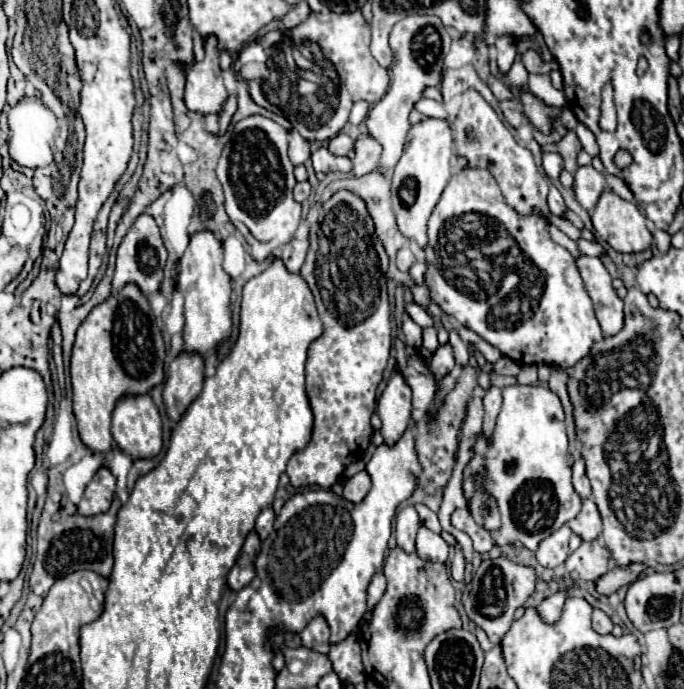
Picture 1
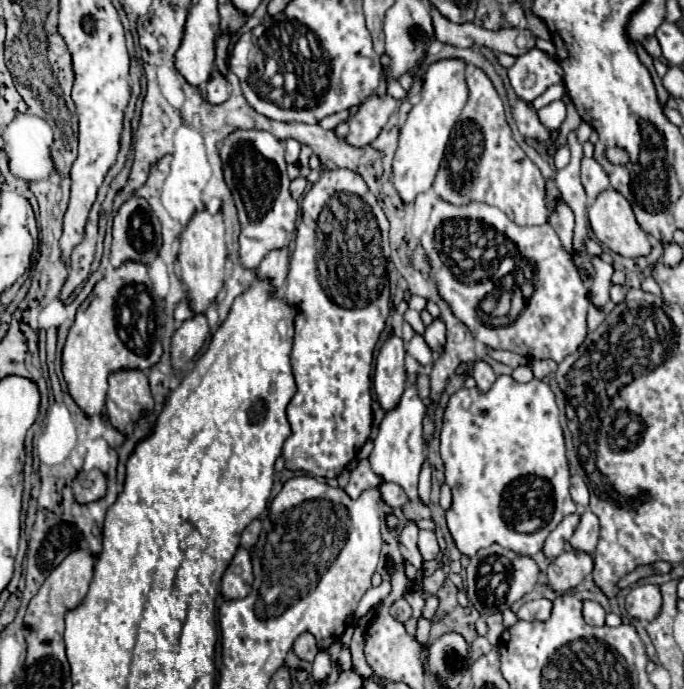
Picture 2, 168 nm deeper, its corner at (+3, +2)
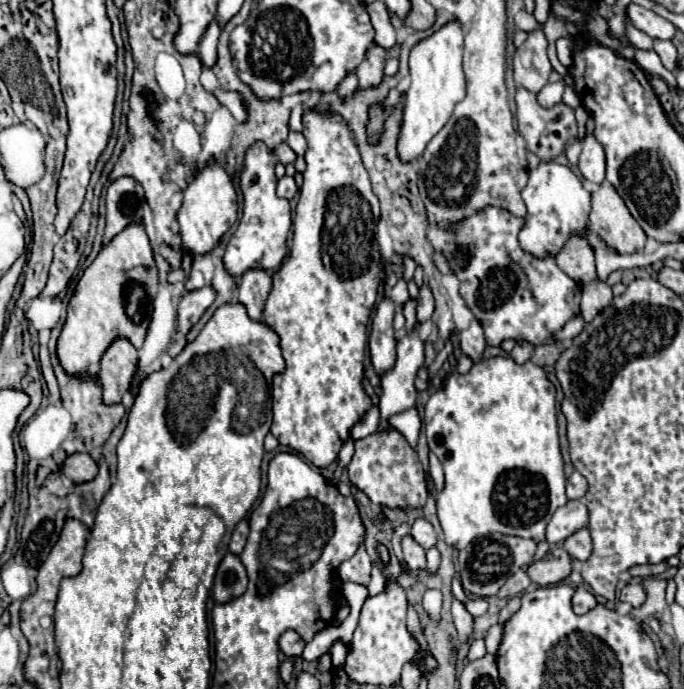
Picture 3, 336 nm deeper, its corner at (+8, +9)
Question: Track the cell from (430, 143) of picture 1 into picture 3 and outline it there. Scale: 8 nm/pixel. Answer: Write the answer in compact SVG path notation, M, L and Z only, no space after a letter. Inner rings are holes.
M449 23L441 27L437 33L417 43L411 49L409 69L411 69L411 89L405 93L403 119L397 139L397 155L401 161L411 163L421 157L427 143L443 129L449 121L455 103L465 97L465 75L461 67L463 57L463 31L461 25Z

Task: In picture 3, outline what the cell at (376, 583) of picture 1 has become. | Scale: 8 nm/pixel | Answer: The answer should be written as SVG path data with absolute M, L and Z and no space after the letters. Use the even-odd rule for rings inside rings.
M359 547L359 551L339 567L339 577L345 583L353 581L359 585L369 585L369 581L371 581L371 557L369 557L365 547Z

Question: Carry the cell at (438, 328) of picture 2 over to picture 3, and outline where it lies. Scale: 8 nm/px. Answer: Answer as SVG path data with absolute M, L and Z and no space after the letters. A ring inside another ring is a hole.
M425 285L417 297L417 319L419 319L419 323L429 321L433 317L433 311L435 311L435 301L433 301L431 289Z

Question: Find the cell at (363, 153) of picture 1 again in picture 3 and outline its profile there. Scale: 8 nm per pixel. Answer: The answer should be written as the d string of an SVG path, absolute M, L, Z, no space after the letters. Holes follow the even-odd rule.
M377 45L369 47L363 63L357 67L357 77L359 77L357 89L371 89L371 87L381 85L385 59L387 59L387 53L381 47L377 47Z

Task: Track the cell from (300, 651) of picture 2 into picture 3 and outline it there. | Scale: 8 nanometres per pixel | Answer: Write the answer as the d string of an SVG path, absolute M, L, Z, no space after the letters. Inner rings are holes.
M285 631L279 639L279 649L287 655L287 657L299 657L305 649L305 641L299 637L297 631Z

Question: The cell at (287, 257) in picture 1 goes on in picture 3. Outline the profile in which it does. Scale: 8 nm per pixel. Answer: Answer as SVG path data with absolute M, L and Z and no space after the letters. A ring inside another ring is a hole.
M249 269L239 281L239 301L247 305L251 319L261 319L265 301L273 289L273 277L267 269Z

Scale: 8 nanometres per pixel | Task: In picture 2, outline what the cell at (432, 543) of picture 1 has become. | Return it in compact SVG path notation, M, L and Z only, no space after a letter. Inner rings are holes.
M420 530L418 548L420 548L424 560L432 560L432 558L436 558L436 554L438 554L440 548L438 548L438 542L436 542L436 536L434 536L432 530Z

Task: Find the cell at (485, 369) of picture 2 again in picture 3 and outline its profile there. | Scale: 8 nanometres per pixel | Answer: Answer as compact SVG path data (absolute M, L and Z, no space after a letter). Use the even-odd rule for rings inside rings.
M471 321L471 327L459 333L459 341L461 341L461 349L463 355L467 355L473 363L483 361L483 349L485 349L485 337L483 337L483 329L479 325L479 321Z

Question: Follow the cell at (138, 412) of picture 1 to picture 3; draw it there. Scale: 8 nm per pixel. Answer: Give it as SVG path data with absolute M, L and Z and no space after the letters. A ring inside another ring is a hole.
M117 339L101 357L99 385L103 387L105 405L121 403L129 391L131 377L137 369L137 349L127 339Z

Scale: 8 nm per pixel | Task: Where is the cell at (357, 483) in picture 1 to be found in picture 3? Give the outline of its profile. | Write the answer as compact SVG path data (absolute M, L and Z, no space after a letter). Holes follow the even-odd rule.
M399 431L373 433L355 441L355 455L347 465L351 483L381 507L423 507L427 499L425 473L415 449Z

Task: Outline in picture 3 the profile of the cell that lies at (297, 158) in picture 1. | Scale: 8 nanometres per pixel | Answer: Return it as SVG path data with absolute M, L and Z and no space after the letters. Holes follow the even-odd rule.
M283 141L277 149L275 149L275 155L277 155L277 159L283 163L283 165L287 165L287 163L293 163L295 161L295 153L293 153L293 149Z

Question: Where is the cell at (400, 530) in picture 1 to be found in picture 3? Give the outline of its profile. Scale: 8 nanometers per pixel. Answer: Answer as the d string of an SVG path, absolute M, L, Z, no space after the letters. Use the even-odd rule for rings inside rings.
M405 535L403 541L403 555L405 555L405 563L409 569L413 571L419 571L419 569L425 569L425 551L419 543L415 543L415 539L411 535Z

